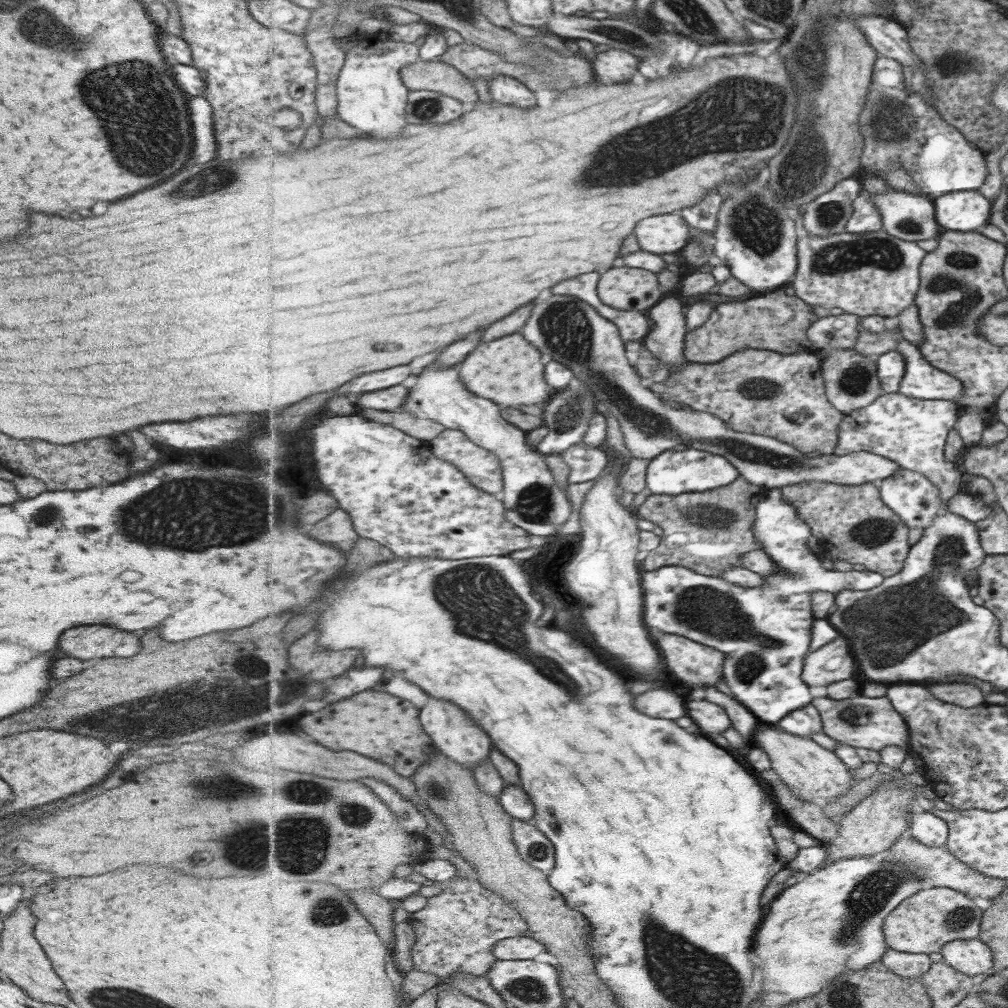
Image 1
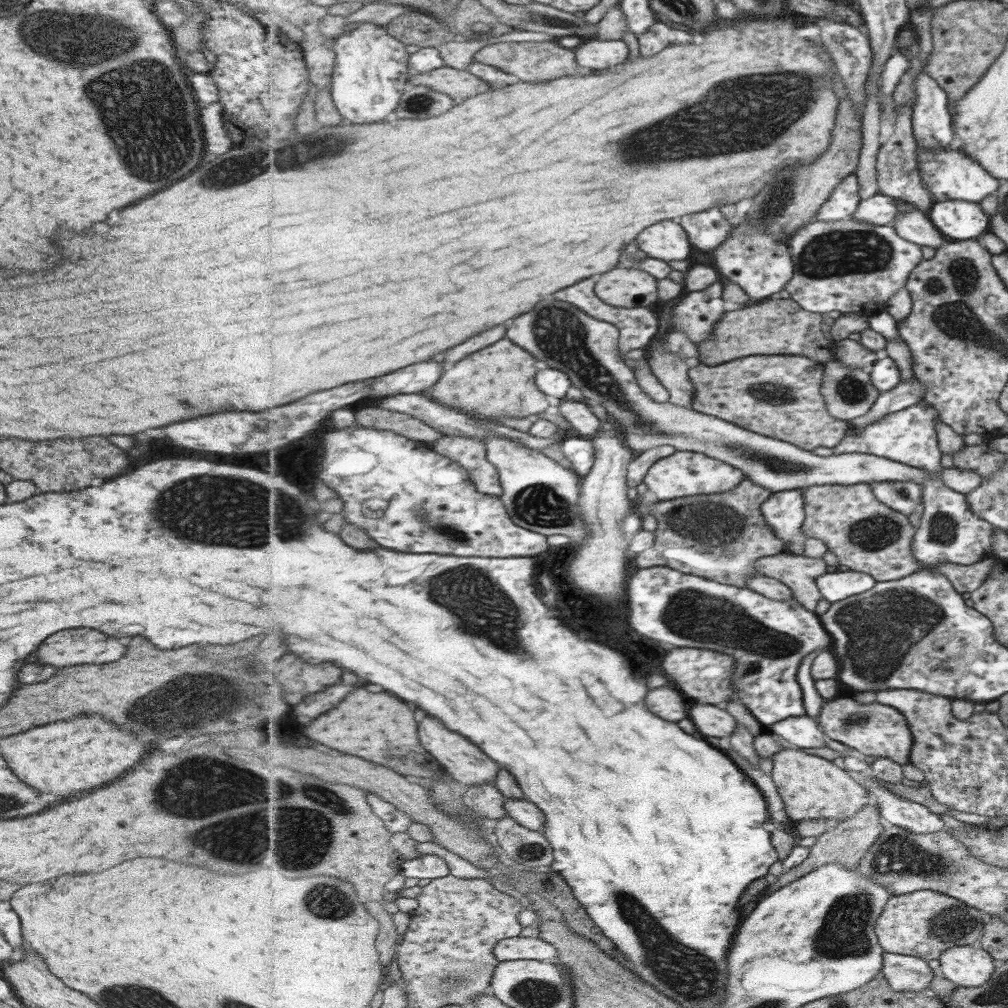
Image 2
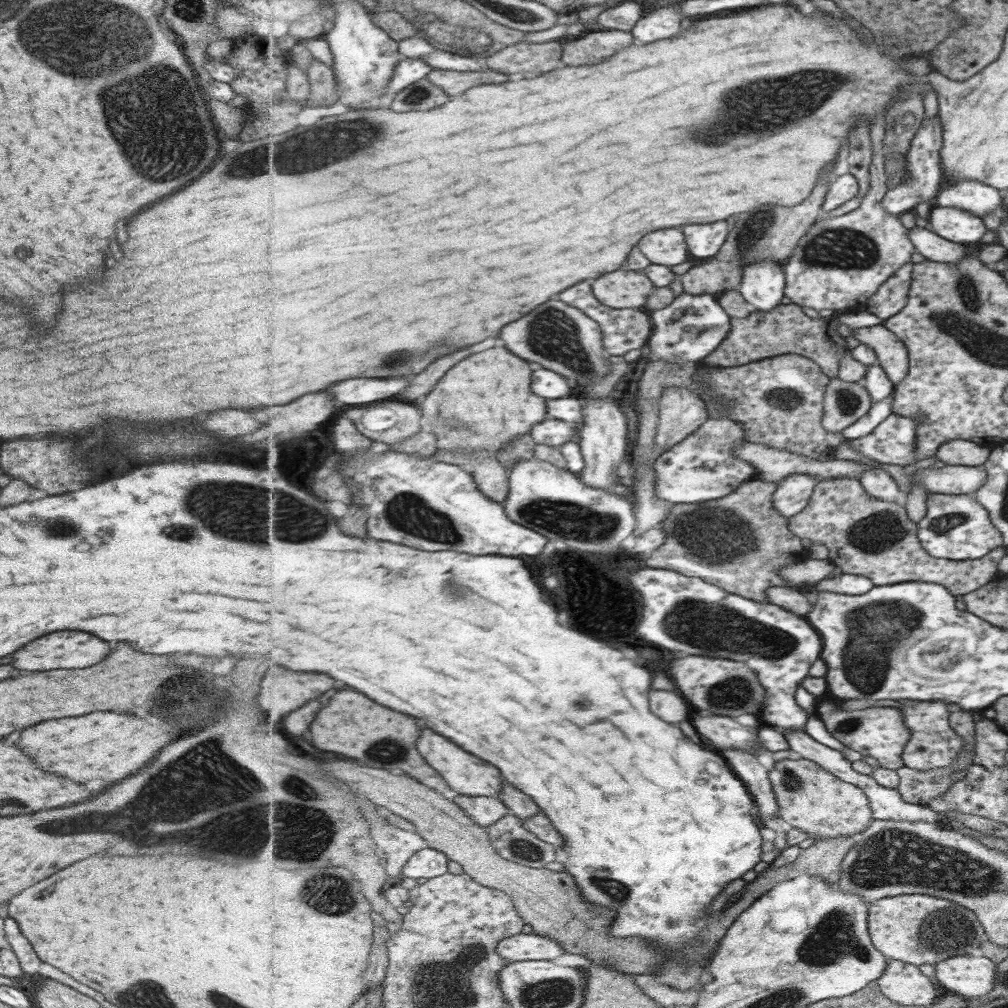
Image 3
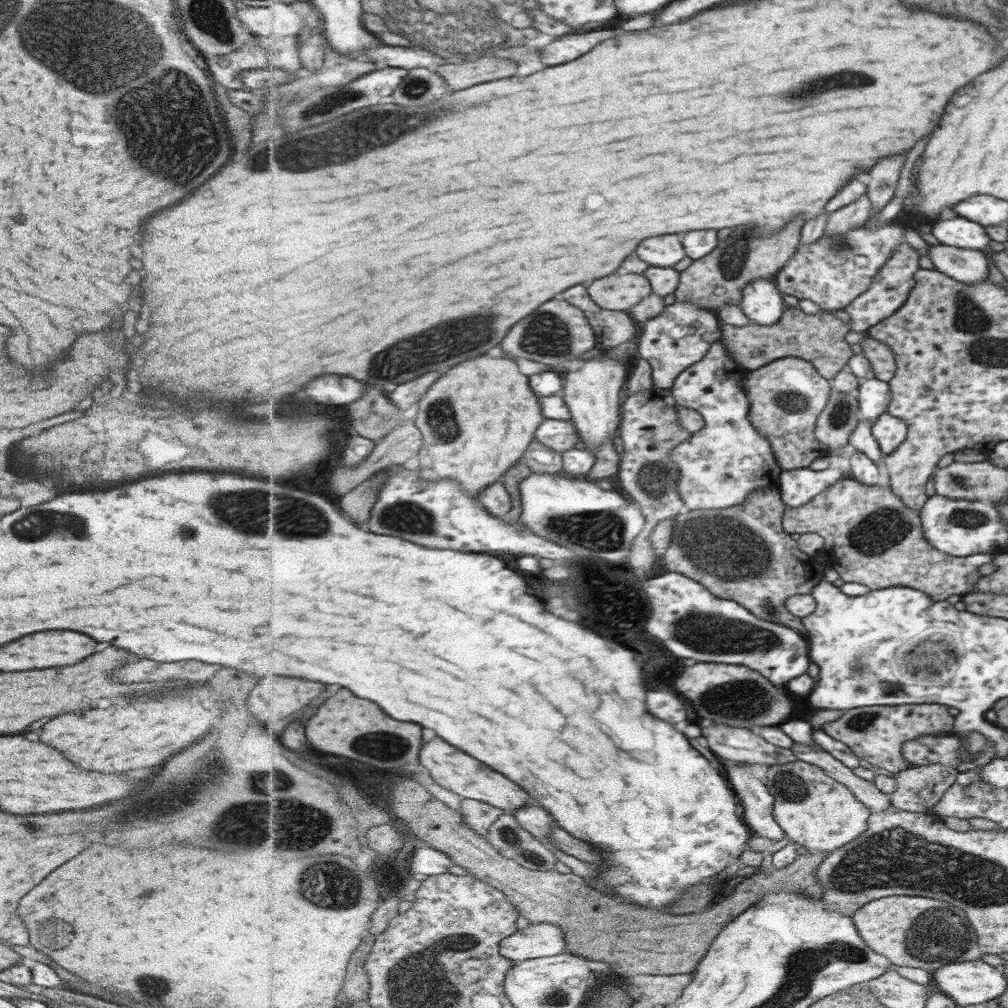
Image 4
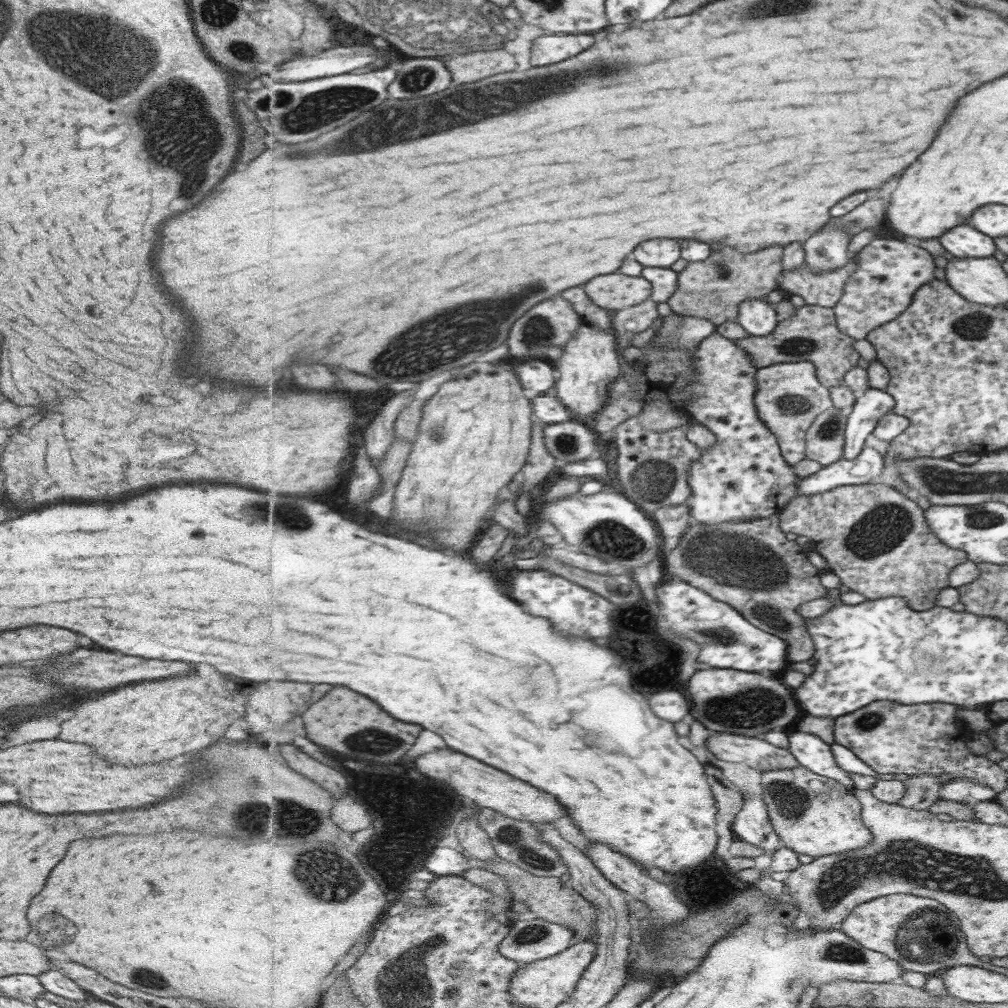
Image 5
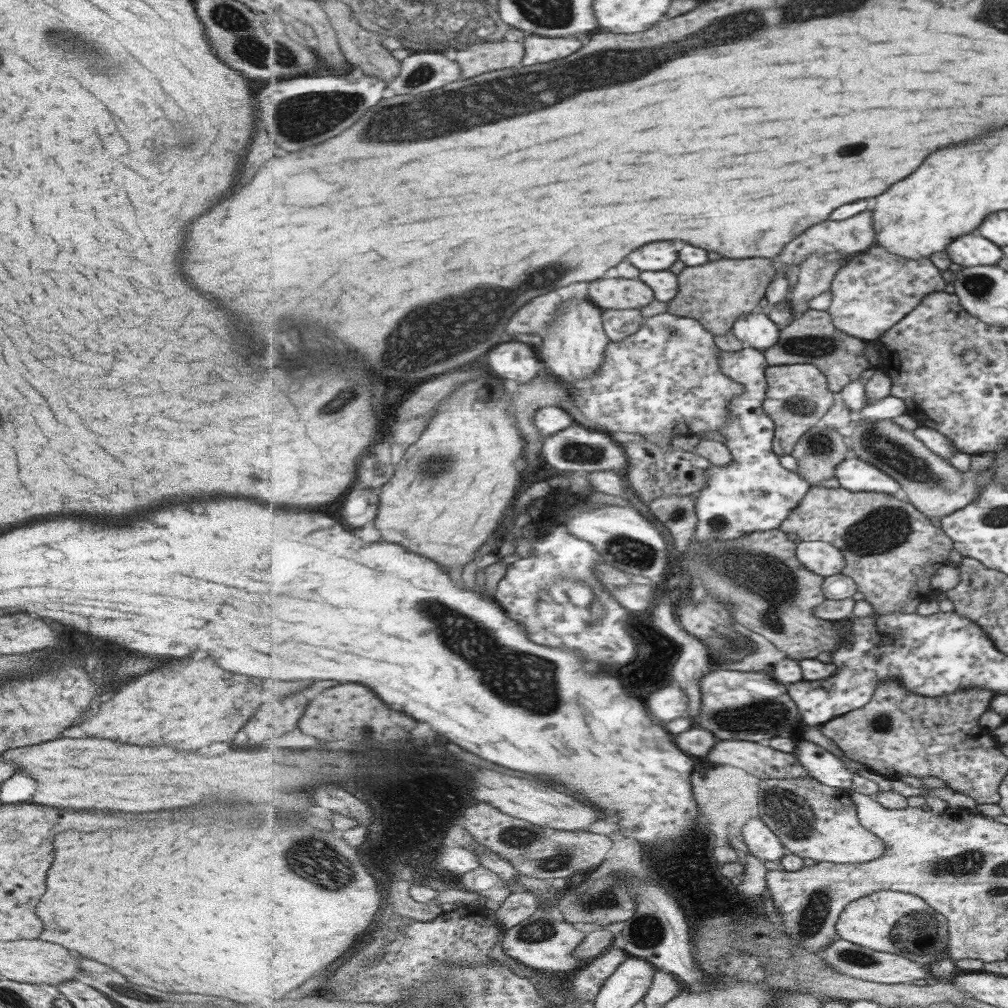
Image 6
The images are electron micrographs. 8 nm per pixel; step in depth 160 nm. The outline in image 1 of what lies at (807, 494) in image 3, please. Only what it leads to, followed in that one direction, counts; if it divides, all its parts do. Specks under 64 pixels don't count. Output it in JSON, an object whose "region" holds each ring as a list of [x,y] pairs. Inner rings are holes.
{"region":[[[782,489],[766,491],[766,498],[758,503],[753,524],[754,535],[762,549],[777,564],[780,573],[764,577],[764,585],[755,588],[739,587],[725,580],[709,578],[683,566],[665,566],[643,574],[645,596],[644,621],[657,634],[678,634],[695,642],[716,648],[726,654],[724,678],[730,692],[743,706],[753,712],[762,723],[776,725],[783,718],[812,705],[811,687],[802,679],[806,657],[814,642],[814,592],[837,594],[842,590],[873,590],[883,584],[884,574],[873,571],[835,571],[823,568],[823,562],[810,549],[812,528],[798,515],[797,509],[783,499]]]}

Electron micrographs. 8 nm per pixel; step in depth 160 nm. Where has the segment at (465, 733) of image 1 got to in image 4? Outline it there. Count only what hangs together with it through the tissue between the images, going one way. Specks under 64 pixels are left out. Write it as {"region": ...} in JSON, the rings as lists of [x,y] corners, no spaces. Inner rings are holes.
{"region":[[[433,738],[431,742],[422,746],[419,764],[428,770],[429,775],[437,784],[465,799],[480,800],[502,808],[505,812],[514,812],[525,805],[536,803],[532,794],[529,794],[522,786],[480,762],[474,756],[457,750],[443,738]]]}

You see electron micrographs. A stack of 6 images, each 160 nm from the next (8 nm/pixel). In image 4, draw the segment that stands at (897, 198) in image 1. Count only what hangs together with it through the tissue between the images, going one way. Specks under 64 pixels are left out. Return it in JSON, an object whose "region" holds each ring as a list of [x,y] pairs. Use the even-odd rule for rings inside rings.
{"region":[[[937,244],[937,246],[930,246],[929,256],[935,269],[967,286],[985,282],[989,278],[988,252]]]}

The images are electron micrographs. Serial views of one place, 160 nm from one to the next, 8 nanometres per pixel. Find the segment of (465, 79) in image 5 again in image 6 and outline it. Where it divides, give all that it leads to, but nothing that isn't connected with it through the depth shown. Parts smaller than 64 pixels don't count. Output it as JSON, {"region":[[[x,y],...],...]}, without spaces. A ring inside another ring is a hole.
{"region":[[[497,20],[493,41],[453,52],[453,58],[461,65],[462,78],[475,78],[482,74],[519,66],[526,55],[524,41],[509,41],[501,35],[509,26]]]}

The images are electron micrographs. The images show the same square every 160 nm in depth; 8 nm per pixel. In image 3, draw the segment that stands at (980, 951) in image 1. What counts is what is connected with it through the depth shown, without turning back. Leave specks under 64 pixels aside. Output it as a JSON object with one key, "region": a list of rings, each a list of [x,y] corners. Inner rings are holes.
{"region":[[[979,953],[949,957],[934,965],[937,982],[966,999],[985,996],[997,980],[997,964]]]}

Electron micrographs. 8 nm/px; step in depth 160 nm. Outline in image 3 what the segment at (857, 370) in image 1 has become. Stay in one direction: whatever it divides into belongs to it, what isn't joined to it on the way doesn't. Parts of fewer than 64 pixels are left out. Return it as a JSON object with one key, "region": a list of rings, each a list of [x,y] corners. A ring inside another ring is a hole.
{"region":[[[835,377],[830,382],[824,402],[823,424],[827,432],[843,432],[866,416],[874,400],[862,382],[847,382]]]}

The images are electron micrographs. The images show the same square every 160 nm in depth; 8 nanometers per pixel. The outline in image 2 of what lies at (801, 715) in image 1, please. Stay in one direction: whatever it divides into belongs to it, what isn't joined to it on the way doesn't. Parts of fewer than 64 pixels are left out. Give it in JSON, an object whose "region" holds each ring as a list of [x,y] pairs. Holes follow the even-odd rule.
{"region":[[[808,715],[788,718],[778,725],[771,726],[768,731],[798,748],[821,748],[827,743],[819,723]]]}

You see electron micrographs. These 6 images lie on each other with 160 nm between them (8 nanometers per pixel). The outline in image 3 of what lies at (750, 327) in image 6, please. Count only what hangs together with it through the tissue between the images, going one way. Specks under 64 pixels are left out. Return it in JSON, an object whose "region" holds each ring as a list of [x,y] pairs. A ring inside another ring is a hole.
{"region":[[[780,262],[749,263],[742,268],[743,282],[740,294],[757,310],[769,312],[781,305],[786,297],[787,276]]]}

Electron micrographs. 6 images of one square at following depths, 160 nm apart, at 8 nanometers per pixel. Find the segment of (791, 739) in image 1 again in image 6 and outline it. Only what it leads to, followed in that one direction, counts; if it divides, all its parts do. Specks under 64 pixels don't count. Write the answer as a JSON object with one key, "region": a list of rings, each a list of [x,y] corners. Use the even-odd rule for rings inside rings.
{"region":[[[811,775],[809,778],[762,778],[760,782],[760,814],[765,824],[775,832],[789,853],[818,862],[866,863],[881,858],[885,852],[885,841],[859,824],[855,804],[851,801],[851,790],[823,784]]]}

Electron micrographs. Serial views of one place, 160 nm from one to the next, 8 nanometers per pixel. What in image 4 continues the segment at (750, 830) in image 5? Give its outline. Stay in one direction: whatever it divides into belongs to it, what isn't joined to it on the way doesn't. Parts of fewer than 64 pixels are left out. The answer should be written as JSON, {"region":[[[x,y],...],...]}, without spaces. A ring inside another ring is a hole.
{"region":[[[746,764],[731,766],[729,778],[743,799],[743,820],[748,824],[749,830],[754,835],[769,840],[786,838],[785,830],[773,814],[776,798],[766,783],[763,784],[759,778],[755,778]]]}

